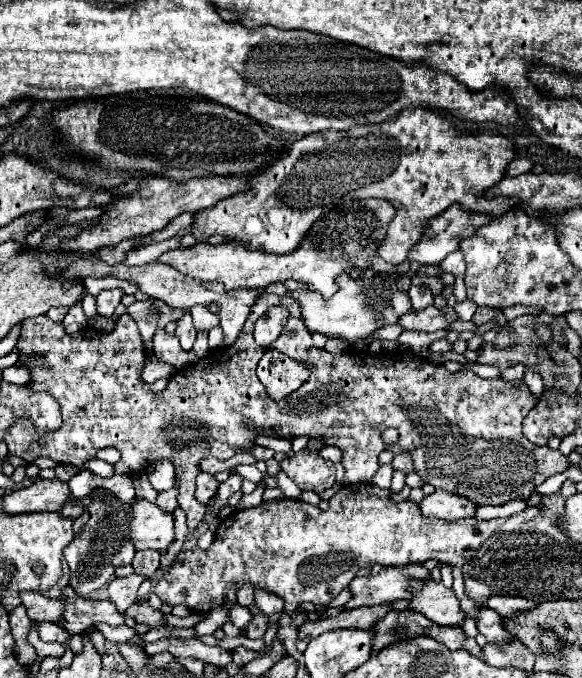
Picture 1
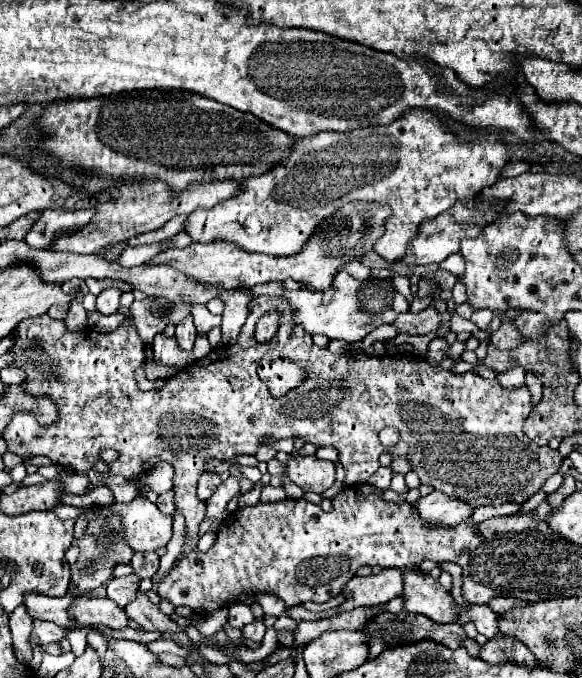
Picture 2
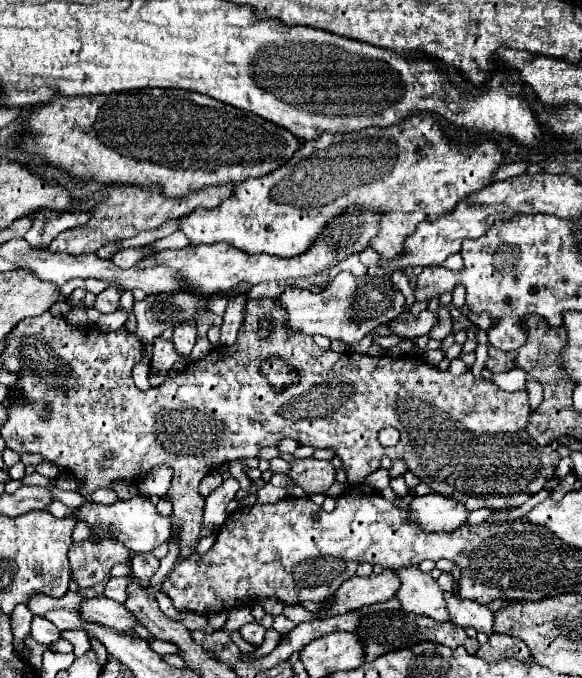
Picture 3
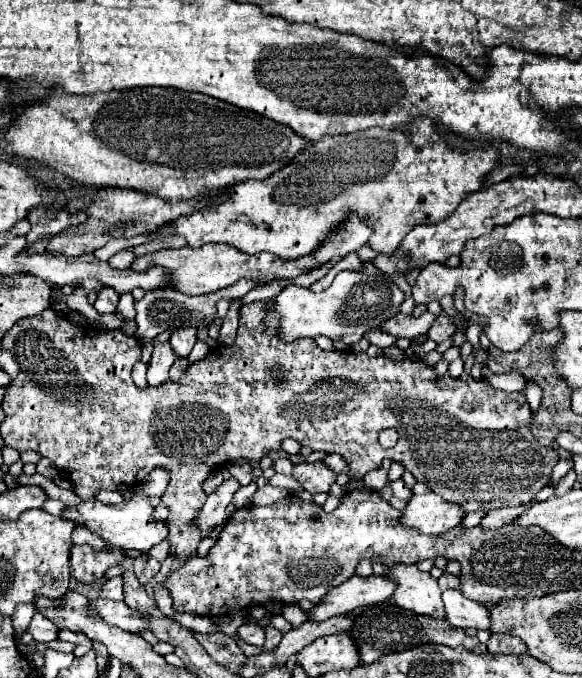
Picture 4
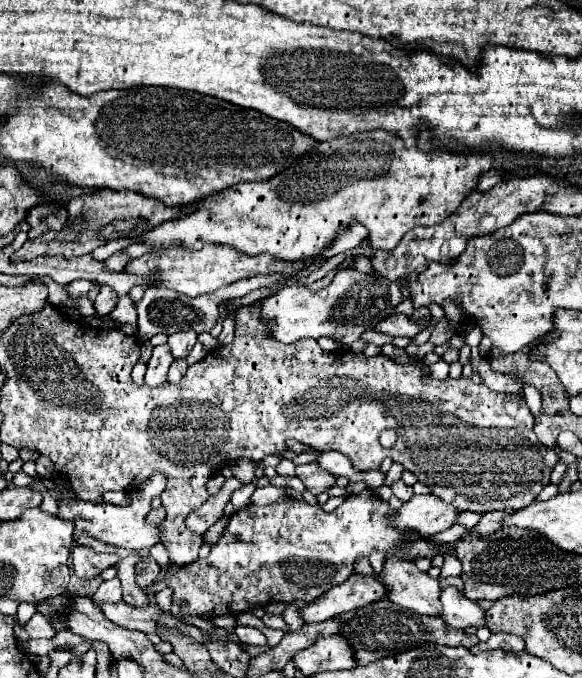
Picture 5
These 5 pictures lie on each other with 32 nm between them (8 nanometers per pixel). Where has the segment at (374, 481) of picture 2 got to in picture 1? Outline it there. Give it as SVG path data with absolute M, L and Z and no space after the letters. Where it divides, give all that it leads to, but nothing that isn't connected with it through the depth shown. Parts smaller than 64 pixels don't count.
M386 464L386 466L380 466L378 468L378 472L372 476L372 484L376 484L376 486L380 486L380 488L384 488L384 490L388 490L390 488L390 480L392 480L392 466L390 464Z

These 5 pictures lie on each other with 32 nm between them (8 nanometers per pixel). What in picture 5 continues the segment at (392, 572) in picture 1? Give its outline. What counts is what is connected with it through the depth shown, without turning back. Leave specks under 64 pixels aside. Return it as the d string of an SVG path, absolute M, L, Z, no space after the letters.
M352 574L342 584L336 584L336 588L330 588L320 600L308 602L306 606L298 608L300 618L304 624L312 622L324 622L338 614L356 610L360 606L366 606L374 600L380 600L386 596L386 588L372 578L366 578L362 574Z

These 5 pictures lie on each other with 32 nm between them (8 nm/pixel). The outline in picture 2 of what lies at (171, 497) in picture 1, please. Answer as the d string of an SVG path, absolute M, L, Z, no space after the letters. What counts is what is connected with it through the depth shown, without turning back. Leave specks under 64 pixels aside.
M172 490L158 497L157 507L165 515L173 515L175 511L174 493Z

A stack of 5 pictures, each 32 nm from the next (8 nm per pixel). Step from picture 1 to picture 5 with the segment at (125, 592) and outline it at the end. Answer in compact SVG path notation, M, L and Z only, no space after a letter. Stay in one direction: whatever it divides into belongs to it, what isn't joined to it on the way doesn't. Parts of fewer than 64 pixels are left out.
M112 578L112 580L106 580L98 586L98 590L94 592L92 600L96 602L120 602L122 600L122 590L120 590L120 580L118 578Z

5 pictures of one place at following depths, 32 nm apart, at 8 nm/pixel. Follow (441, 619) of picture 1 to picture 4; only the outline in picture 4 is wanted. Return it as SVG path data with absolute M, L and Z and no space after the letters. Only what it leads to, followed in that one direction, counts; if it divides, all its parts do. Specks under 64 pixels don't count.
M396 564L386 568L384 574L388 574L388 578L396 584L392 602L416 614L444 618L444 604L440 598L442 590L438 580L434 580L428 572L420 572L416 564Z

